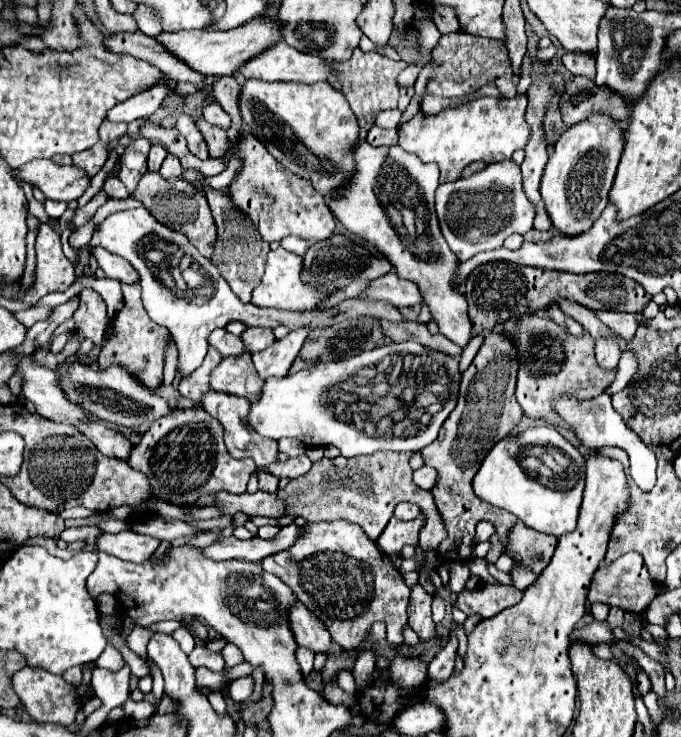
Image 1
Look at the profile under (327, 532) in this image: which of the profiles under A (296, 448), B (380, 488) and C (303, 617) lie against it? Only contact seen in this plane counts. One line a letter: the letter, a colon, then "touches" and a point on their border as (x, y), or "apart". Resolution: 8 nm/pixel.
A: apart
B: touches (347, 521)
C: touches (317, 617)

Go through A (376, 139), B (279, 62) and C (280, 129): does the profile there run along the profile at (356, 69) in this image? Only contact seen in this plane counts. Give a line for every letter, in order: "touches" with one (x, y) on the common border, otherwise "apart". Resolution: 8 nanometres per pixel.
A: touches (367, 132)
B: touches (334, 70)
C: touches (349, 106)

